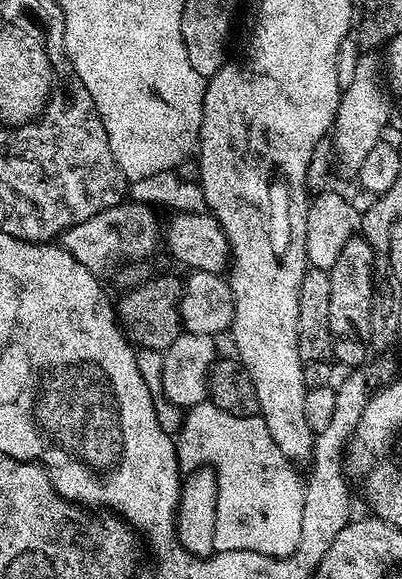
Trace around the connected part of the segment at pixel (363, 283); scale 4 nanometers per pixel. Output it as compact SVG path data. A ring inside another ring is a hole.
M354 236L343 244L343 252L339 252L339 260L329 269L331 276L331 332L337 343L336 353L342 354L341 362L345 368L357 368L361 358L353 354L357 349L368 343L371 336L371 306L375 293L373 276L373 249L367 240ZM374 286L374 287L373 287Z

